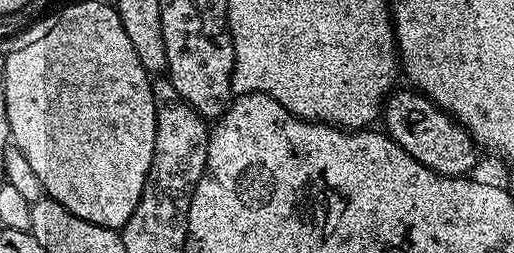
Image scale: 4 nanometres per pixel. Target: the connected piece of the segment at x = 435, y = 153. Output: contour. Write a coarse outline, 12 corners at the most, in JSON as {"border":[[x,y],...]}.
{"border":[[392,91],[381,124],[417,162],[466,177],[477,145],[422,92]]}

